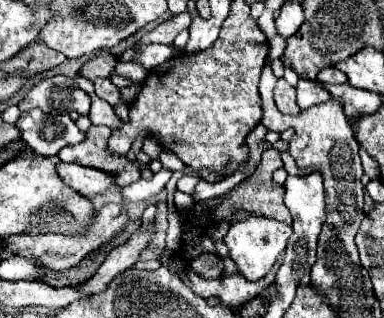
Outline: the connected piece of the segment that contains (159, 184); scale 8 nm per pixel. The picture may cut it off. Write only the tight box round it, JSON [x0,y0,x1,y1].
[122,169,172,201]

